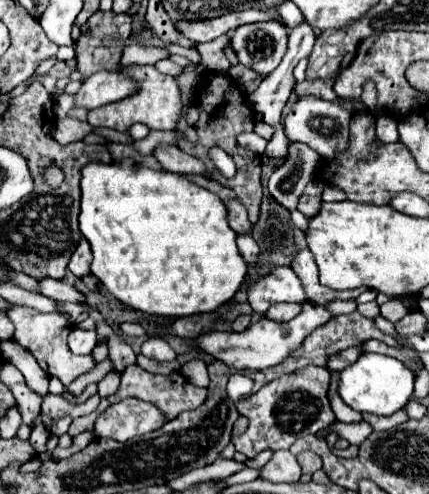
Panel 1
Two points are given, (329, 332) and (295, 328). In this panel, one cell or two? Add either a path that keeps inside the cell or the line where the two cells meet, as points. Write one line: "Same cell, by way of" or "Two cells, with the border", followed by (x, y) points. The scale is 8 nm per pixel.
Two cells, with the border (261, 371), (278, 363), (283, 363), (284, 359), (290, 357), (294, 351), (301, 347), (306, 337), (317, 326), (323, 325), (333, 316)

